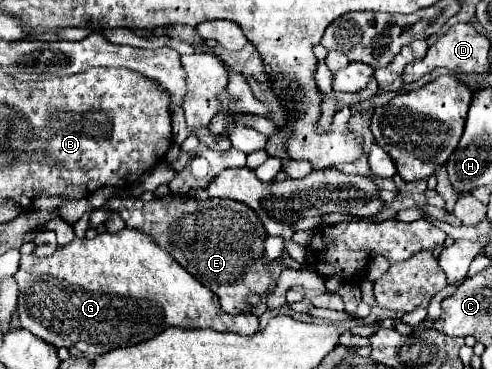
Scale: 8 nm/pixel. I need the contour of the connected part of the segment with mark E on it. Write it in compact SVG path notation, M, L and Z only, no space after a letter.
M168 193L152 201L120 199L120 215L126 227L142 229L160 247L164 247L190 275L218 295L226 313L252 313L248 295L270 293L274 289L274 277L270 265L274 261L264 259L264 241L268 237L260 217L246 205L232 199L196 199L180 193Z

